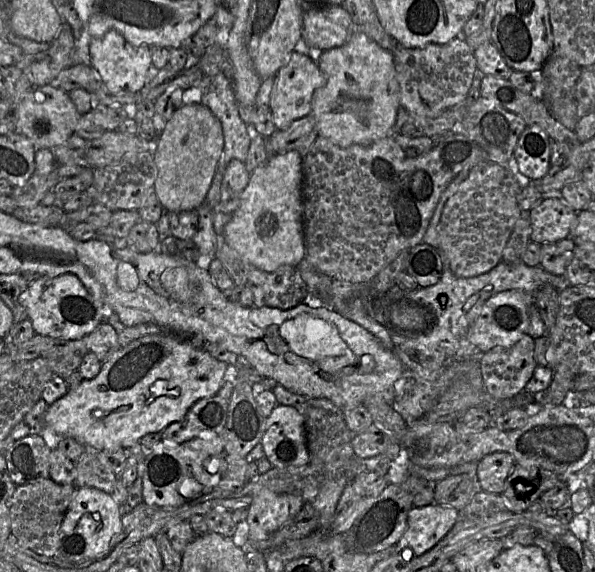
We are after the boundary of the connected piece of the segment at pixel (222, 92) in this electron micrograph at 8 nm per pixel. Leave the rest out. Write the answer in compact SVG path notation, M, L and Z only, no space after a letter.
M223 73L204 77L198 87L200 103L206 106L220 121L224 146L217 167L222 167L222 176L232 159L246 162L252 138L251 128L240 117L232 81Z

